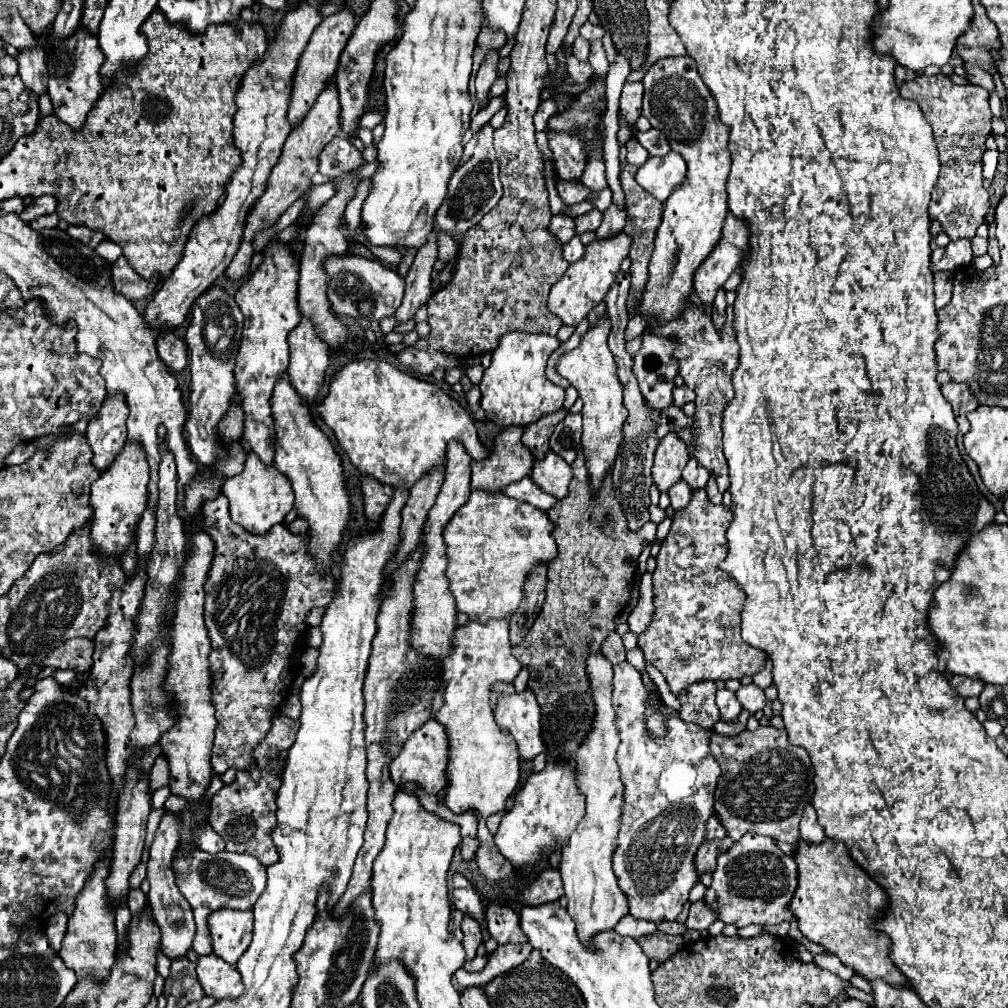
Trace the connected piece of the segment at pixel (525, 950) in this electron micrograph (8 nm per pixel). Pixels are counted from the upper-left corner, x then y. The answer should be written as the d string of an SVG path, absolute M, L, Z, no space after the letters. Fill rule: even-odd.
M530 943L524 945L498 945L498 949L488 957L488 963L482 971L478 973L466 973L464 969L458 969L454 973L456 981L460 987L470 987L470 985L486 985L490 979L494 979L500 973L510 971L512 967L524 963L532 951Z

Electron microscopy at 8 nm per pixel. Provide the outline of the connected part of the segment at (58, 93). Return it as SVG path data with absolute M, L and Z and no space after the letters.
M78 27L70 39L56 43L54 51L46 59L48 75L50 75L48 95L54 105L54 115L72 129L82 129L86 115L90 113L90 109L94 107L94 103L100 99L104 91L102 79L98 75L102 61L104 55L98 47L98 39L94 35L86 35L82 27Z

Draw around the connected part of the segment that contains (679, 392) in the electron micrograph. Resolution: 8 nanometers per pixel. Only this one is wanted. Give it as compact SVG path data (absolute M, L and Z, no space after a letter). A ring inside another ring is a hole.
M682 385L682 387L676 387L676 389L674 389L674 405L684 407L686 403L690 403L690 401L694 401L694 399L696 399L696 393L694 393L694 389L690 389L688 385Z

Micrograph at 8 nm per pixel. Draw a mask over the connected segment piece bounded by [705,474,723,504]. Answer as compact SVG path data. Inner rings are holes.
M713 474L710 475L710 478L707 482L705 489L711 503L714 503L714 504L722 503L723 494L719 492L715 475Z

